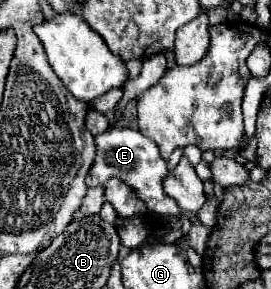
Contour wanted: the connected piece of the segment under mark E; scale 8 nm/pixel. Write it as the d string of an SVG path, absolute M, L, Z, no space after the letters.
M113 126L103 136L95 138L95 146L97 146L97 154L95 154L95 162L89 172L101 184L113 176L119 180L125 180L127 184L131 184L131 188L135 188L137 196L147 204L147 210L153 216L159 216L159 218L161 216L179 216L179 214L183 214L187 218L195 216L193 212L179 210L175 200L165 196L163 178L167 176L167 162L161 158L157 144L153 140L147 140L147 136L143 136L139 130Z

